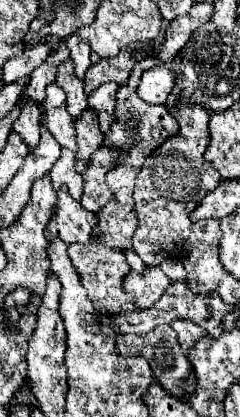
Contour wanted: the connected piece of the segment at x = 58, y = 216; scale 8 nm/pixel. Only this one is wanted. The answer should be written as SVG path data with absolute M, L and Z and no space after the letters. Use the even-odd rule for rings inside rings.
M64 188L56 192L56 210L48 224L52 236L58 236L66 244L74 242L88 242L94 230L94 214L82 208L78 200L74 200Z

